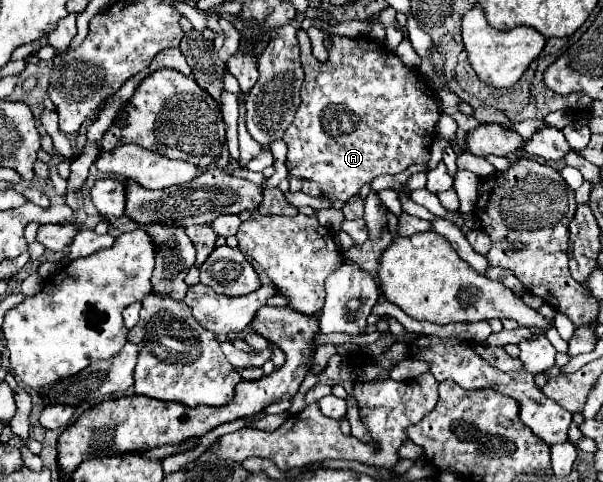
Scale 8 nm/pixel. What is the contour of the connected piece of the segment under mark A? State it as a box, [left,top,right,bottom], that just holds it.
[283,29,441,203]

